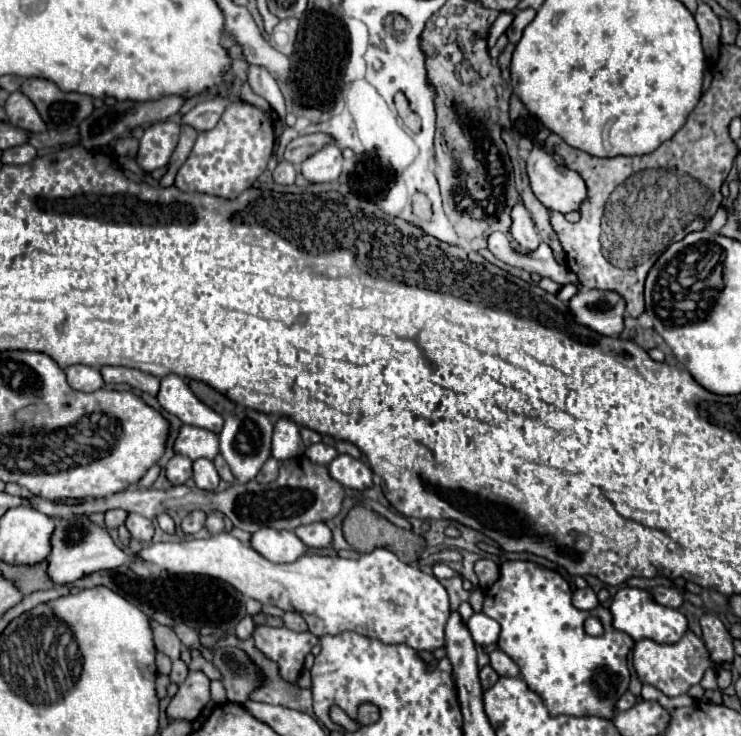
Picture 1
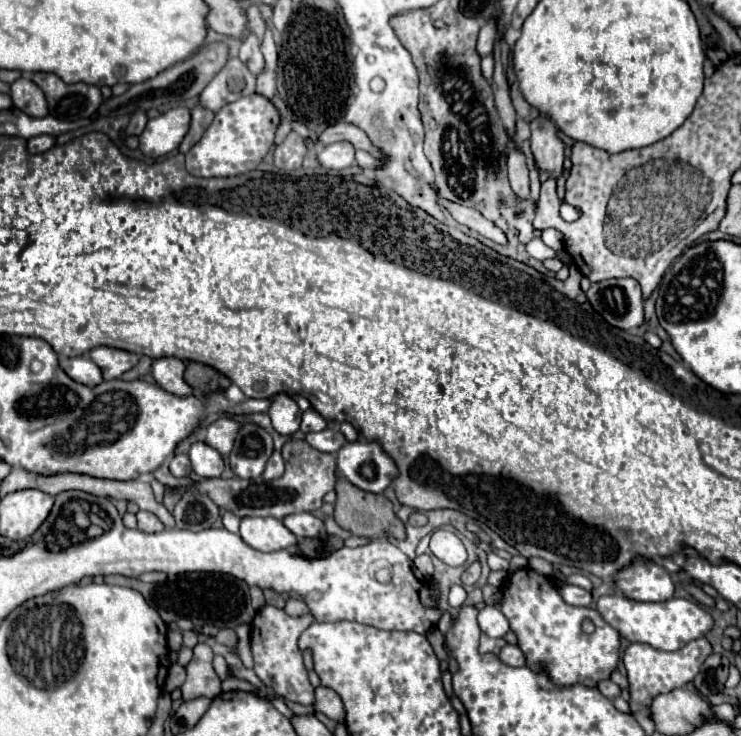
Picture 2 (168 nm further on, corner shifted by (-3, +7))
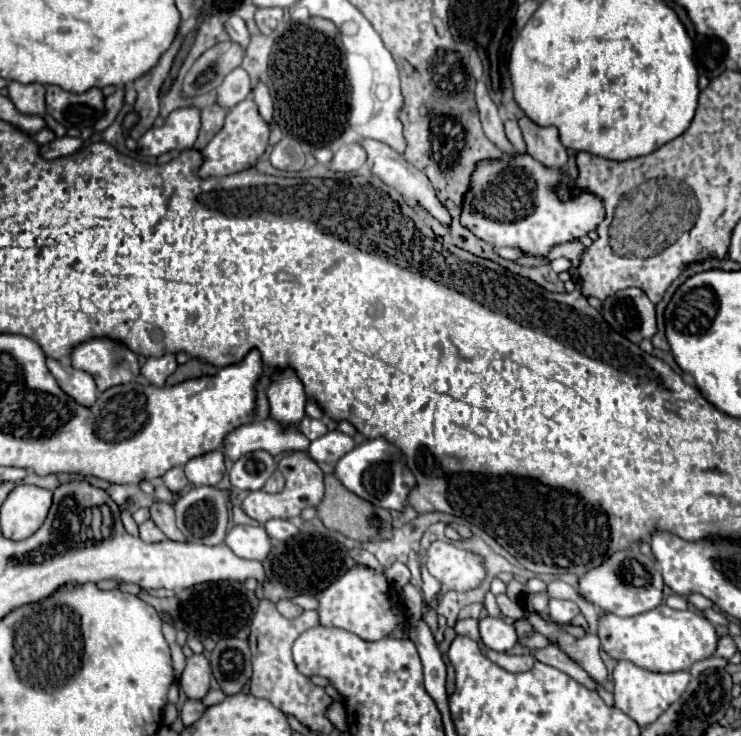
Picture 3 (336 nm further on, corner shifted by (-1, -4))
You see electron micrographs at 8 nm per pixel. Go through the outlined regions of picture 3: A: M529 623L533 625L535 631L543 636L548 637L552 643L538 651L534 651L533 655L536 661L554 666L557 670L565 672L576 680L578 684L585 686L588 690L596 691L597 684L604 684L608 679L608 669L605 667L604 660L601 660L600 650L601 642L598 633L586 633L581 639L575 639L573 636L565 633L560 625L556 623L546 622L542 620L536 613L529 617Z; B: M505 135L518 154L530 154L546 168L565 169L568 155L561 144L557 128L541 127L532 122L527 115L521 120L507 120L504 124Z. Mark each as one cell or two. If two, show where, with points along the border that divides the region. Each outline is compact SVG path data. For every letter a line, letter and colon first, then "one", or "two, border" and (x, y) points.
A: two, border (552, 643), (559, 646), (598, 682)
B: two, border (518, 121), (523, 137), (527, 153)

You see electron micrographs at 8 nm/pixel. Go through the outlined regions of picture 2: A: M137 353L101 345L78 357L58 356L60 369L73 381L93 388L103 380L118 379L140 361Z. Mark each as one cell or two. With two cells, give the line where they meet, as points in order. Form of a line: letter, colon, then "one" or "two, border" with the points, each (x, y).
A: two, border (87, 354), (98, 367), (104, 379)

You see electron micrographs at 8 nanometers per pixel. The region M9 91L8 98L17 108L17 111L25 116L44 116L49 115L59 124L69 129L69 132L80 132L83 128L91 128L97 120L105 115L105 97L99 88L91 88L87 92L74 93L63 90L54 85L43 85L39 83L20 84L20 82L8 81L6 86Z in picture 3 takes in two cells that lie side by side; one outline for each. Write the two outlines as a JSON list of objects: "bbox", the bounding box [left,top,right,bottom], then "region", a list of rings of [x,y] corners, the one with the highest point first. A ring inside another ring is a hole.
[{"bbox":[6,81,46,118],"region":[[[8,81],[6,88],[9,91],[8,98],[19,113],[25,116],[41,116],[41,118],[46,116],[46,85]]]},{"bbox":[46,85,105,132],"region":[[[46,85],[46,114],[52,116],[54,120],[69,129],[69,132],[80,132],[83,128],[91,128],[96,124],[97,120],[105,115],[105,97],[99,88],[91,88],[87,92],[74,93],[63,90],[61,87],[54,85]]]}]

